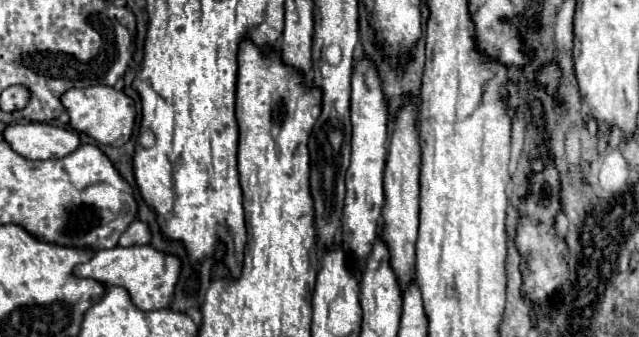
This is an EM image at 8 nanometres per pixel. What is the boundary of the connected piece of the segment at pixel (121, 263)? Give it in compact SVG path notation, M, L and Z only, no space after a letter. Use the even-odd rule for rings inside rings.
M118 245L114 249L100 249L88 263L80 263L74 269L74 275L96 279L106 287L120 285L128 289L138 309L156 311L156 309L166 309L174 301L174 291L180 279L180 271L182 271L182 261L178 255L162 253L152 245L134 245L134 247Z

